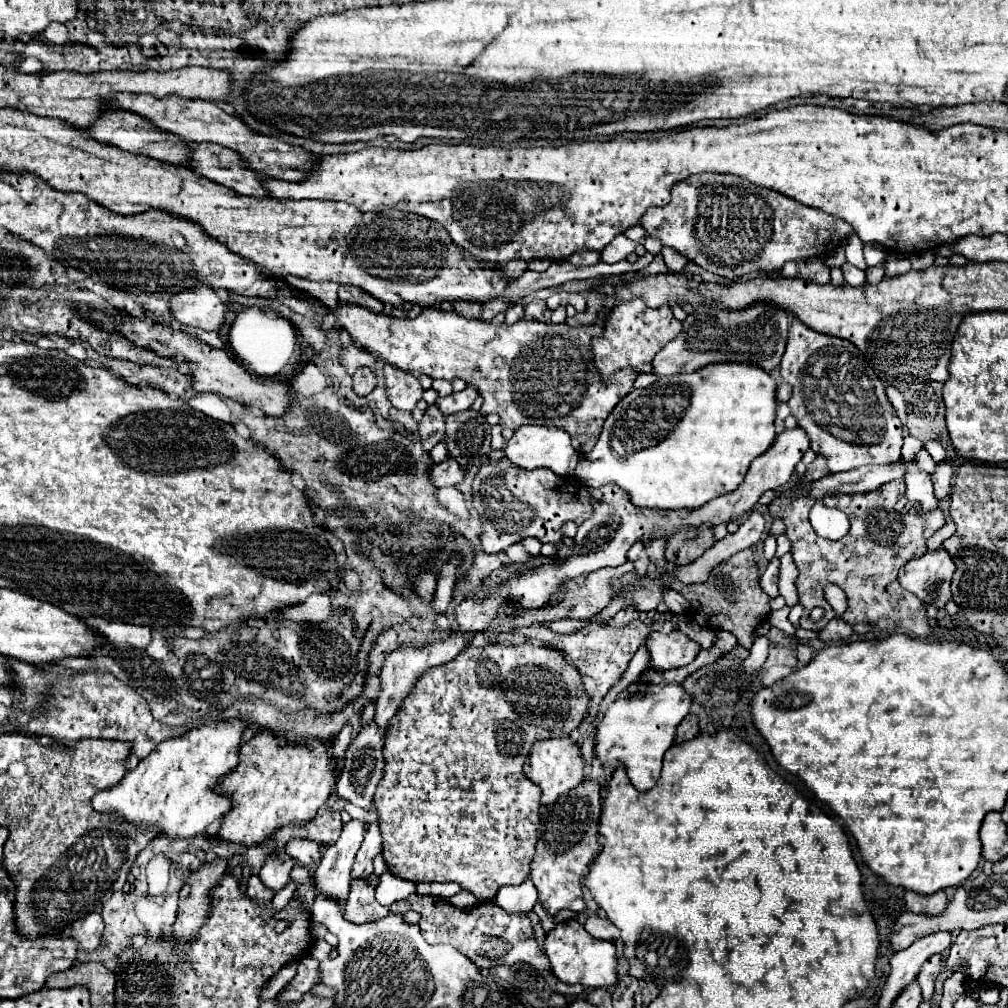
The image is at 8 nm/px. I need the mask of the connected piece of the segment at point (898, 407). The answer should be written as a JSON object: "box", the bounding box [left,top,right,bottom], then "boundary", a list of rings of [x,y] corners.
{"box":[885,385,907,425],"boundary":[[[886,385],[885,391],[887,397],[889,397],[889,401],[891,401],[891,405],[895,407],[897,417],[899,417],[899,419],[903,421],[903,425],[905,425],[905,421],[907,421],[907,413],[905,413],[905,401],[903,401],[901,393],[899,393],[899,390],[893,385]]]}

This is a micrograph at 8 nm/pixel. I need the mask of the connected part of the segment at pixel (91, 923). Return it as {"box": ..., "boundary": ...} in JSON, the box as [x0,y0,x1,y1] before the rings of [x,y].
{"box":[71,913,103,951],"boundary":[[[89,913],[87,917],[81,917],[81,921],[73,921],[71,925],[71,937],[77,939],[85,951],[97,949],[101,935],[103,935],[103,919],[99,913]]]}

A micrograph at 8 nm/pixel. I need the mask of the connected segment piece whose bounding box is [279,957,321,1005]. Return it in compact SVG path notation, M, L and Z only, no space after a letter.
M303 957L297 965L297 975L291 981L289 989L281 995L279 1005L287 1003L287 1001L299 1001L305 995L305 991L311 991L311 987L317 985L317 983L321 983L321 979L319 979L319 961L313 959L313 957Z

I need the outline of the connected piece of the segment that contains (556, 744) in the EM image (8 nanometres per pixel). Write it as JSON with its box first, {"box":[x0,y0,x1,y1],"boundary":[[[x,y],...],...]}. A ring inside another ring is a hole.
{"box":[525,737,585,805],"boundary":[[[563,737],[563,739],[537,741],[529,751],[525,773],[533,783],[537,783],[541,787],[541,791],[543,791],[541,803],[549,805],[549,803],[555,803],[561,793],[577,787],[585,779],[583,769],[585,769],[585,761],[583,761],[581,747],[577,743],[573,743],[569,737]]]}

